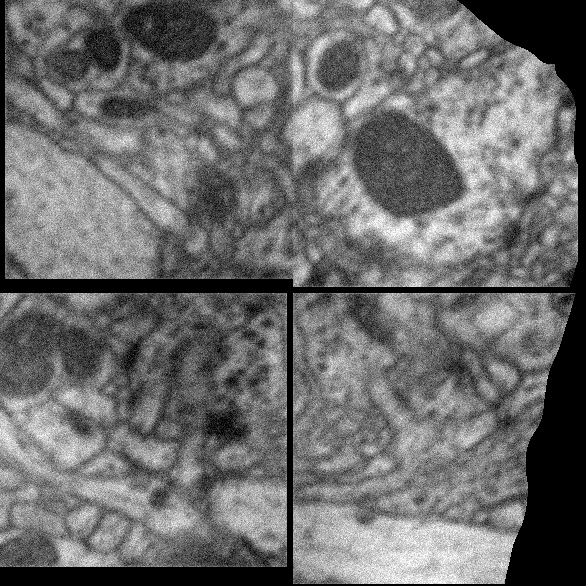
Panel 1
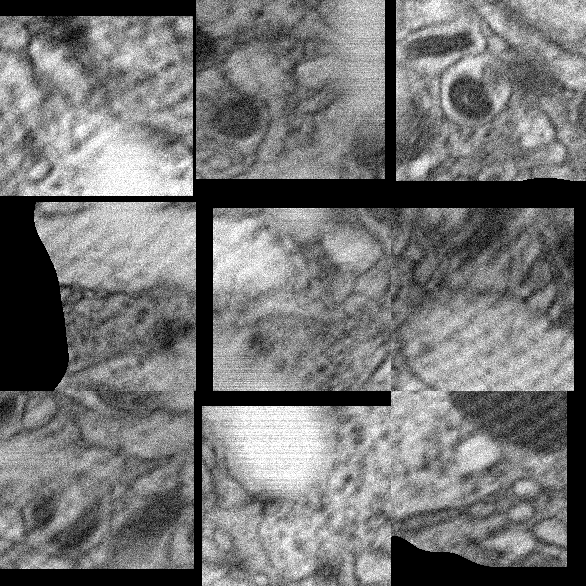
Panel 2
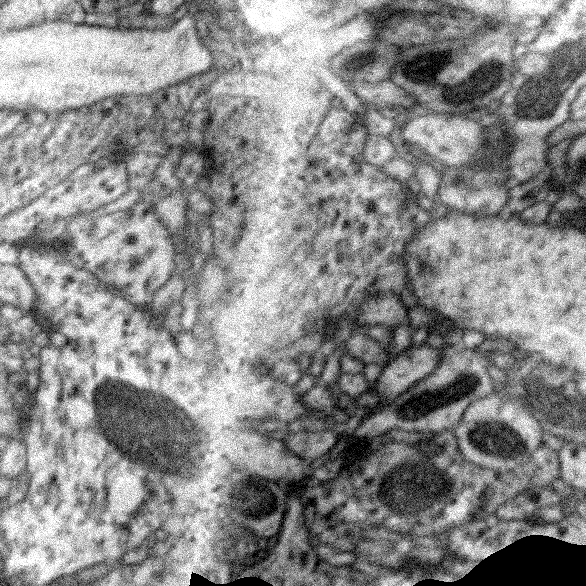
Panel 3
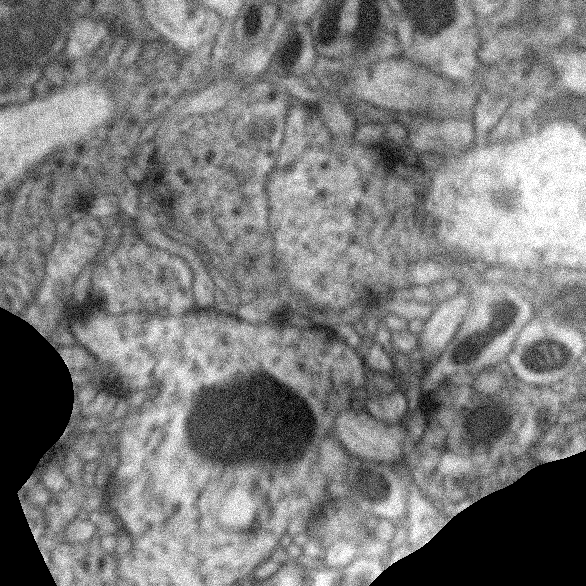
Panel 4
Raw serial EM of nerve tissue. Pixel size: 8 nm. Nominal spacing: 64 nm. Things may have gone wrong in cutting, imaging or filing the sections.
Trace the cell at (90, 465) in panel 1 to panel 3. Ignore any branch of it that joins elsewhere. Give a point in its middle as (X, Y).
(364, 63)

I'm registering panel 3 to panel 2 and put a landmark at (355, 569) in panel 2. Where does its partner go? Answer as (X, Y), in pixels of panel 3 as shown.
(351, 310)

